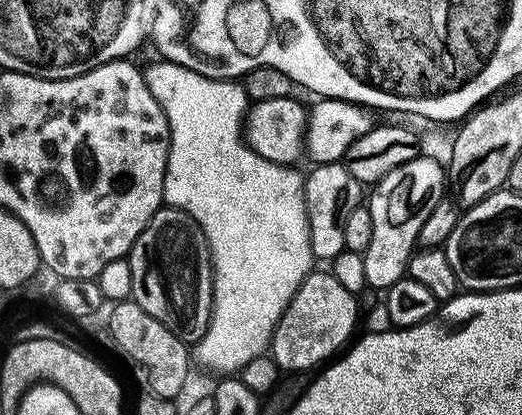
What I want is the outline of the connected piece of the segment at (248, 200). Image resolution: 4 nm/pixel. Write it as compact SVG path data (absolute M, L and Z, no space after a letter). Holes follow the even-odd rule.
M157 60L153 67L145 70L147 88L151 88L151 96L162 100L161 107L167 116L167 124L171 128L171 152L169 163L165 173L165 200L172 209L181 210L187 216L197 222L199 228L206 234L209 241L210 252L213 260L214 270L214 310L213 319L210 322L209 331L203 336L201 342L195 346L195 362L206 366L209 370L221 374L217 376L237 376L242 373L245 366L251 364L257 357L264 355L272 347L273 334L277 325L284 318L288 306L295 300L301 285L315 270L315 259L311 248L311 232L309 231L309 217L307 216L307 204L305 203L305 178L297 175L296 169L280 166L274 162L263 160L249 146L248 141L243 137L243 131L247 125L247 115L251 109L249 94L233 80L222 80L220 78L208 78L199 76L199 72L191 72L174 62ZM168 98L209 98L209 102L168 102Z

